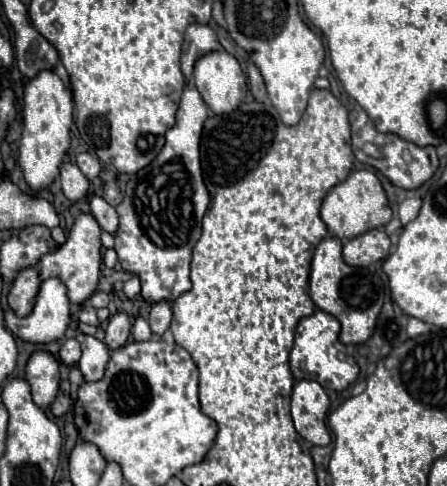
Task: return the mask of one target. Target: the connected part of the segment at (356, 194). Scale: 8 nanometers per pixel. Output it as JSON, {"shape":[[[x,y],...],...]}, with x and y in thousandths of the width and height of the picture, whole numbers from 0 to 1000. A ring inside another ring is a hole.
{"shape":[[[796,350],[729,399],[729,407],[720,412],[716,449],[734,465],[738,481],[756,490],[792,490],[801,481],[814,481],[819,473],[864,465],[877,449],[877,432],[841,358],[828,350]]]}

